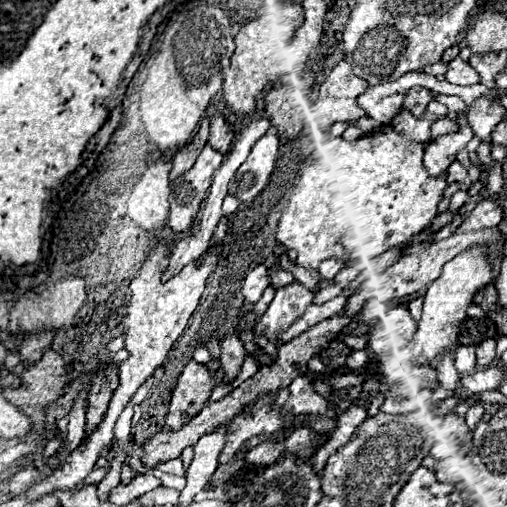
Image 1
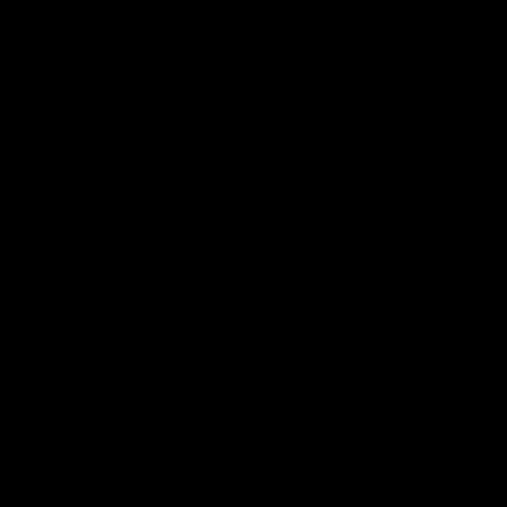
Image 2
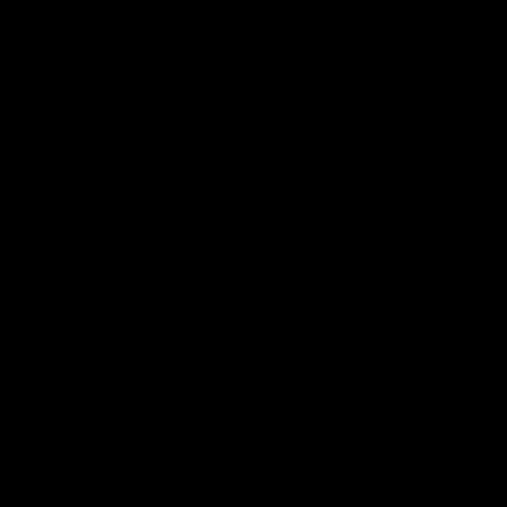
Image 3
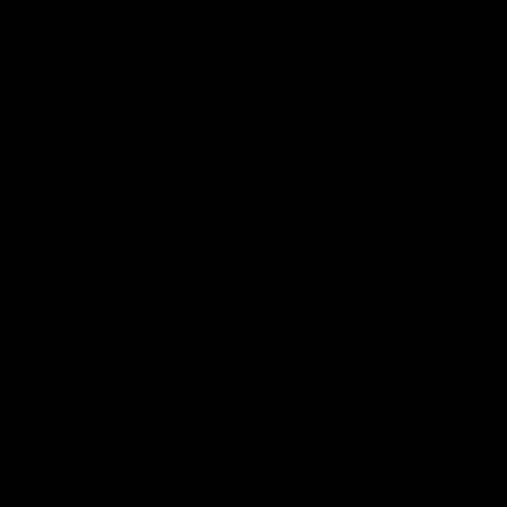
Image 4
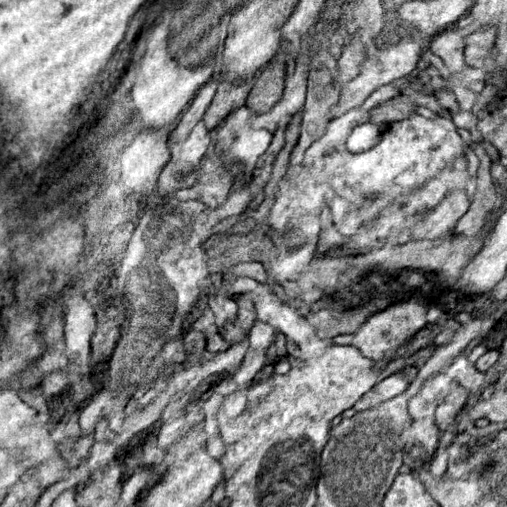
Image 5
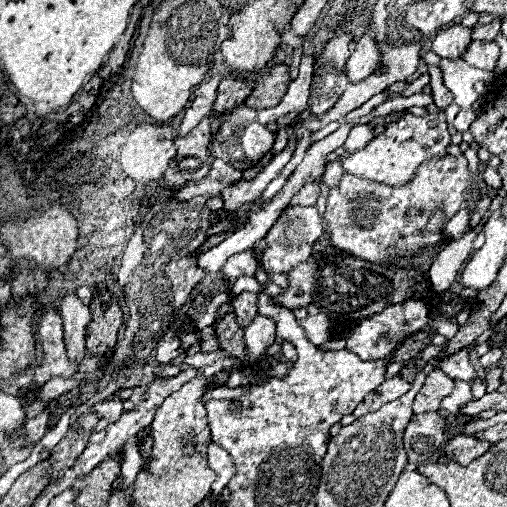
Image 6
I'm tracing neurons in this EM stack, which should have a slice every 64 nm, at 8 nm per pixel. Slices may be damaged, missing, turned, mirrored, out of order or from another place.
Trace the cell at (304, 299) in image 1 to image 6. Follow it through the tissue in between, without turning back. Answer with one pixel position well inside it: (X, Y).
(290, 242)

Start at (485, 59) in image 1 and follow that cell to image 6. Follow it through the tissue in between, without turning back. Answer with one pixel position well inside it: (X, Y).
(485, 34)

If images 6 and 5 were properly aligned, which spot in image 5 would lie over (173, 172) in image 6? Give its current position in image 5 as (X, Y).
(167, 175)

